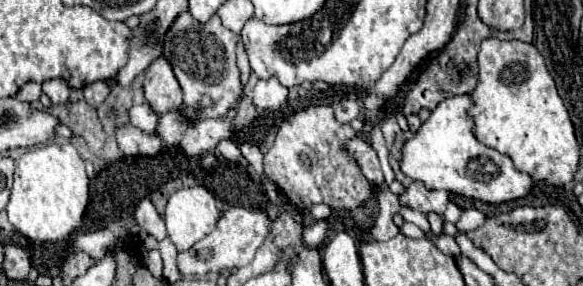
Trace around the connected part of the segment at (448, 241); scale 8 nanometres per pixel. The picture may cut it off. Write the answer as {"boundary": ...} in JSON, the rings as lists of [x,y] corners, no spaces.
{"boundary":[[[428,232],[428,234],[426,234],[426,238],[428,238],[428,240],[432,240],[432,242],[440,248],[440,252],[450,254],[450,256],[454,256],[454,258],[458,258],[458,256],[460,256],[460,246],[456,244],[456,240],[454,240],[452,236],[442,234],[442,236],[438,236],[438,238],[432,238],[432,232]]]}

